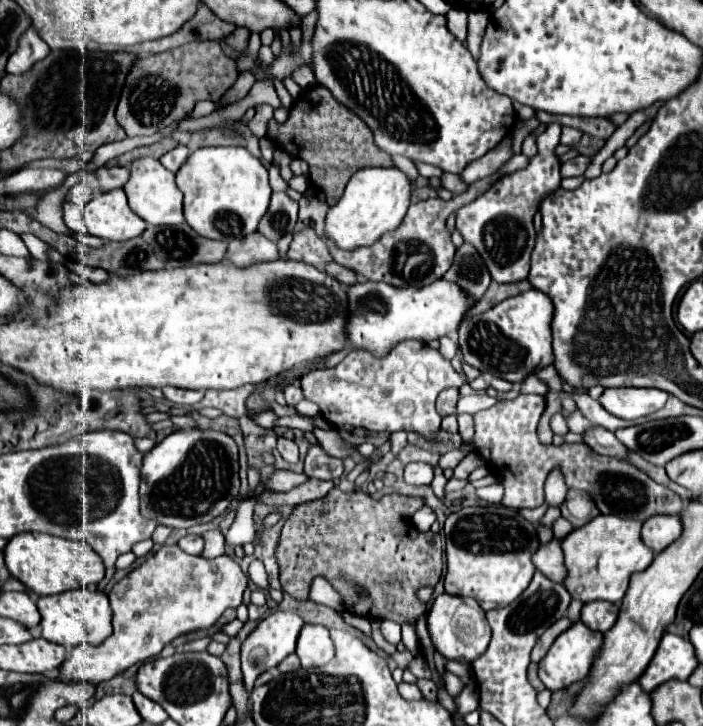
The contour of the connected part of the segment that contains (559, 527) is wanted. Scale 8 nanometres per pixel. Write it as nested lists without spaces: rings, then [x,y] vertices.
[[[560,516],[560,518],[554,522],[554,526],[552,526],[552,530],[554,530],[554,536],[556,536],[558,540],[566,538],[566,536],[568,536],[568,532],[570,532],[572,528],[574,528],[574,526],[572,526],[572,524],[570,524],[566,518],[562,518],[562,516]]]

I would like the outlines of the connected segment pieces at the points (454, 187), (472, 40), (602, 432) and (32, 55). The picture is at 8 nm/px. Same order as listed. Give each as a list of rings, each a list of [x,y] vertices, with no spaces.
[[[444,172],[442,178],[440,178],[440,182],[442,182],[442,188],[450,190],[452,194],[460,194],[460,192],[466,190],[466,186],[460,184],[460,178],[456,174],[450,174],[450,172]]]
[[[470,12],[468,14],[468,50],[472,52],[474,58],[478,58],[478,48],[480,48],[480,40],[482,34],[486,30],[488,24],[488,14],[486,12]]]
[[[592,424],[592,428],[588,428],[584,434],[582,434],[584,442],[598,454],[604,454],[604,456],[616,456],[616,458],[624,458],[626,456],[626,446],[614,436],[614,432],[598,426],[598,424]]]
[[[30,28],[20,44],[18,44],[18,50],[8,58],[8,64],[6,64],[6,72],[8,74],[18,74],[18,72],[26,72],[30,70],[38,60],[42,60],[46,54],[50,52],[50,48],[46,46],[46,42],[40,40],[40,36]]]

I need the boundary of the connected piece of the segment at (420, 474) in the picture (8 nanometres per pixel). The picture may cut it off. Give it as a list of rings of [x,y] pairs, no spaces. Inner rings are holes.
[[[410,462],[404,468],[404,482],[412,486],[422,486],[430,484],[434,478],[434,468],[426,462]]]

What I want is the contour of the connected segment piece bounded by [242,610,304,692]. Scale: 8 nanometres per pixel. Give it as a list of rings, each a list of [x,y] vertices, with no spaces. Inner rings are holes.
[[[276,610],[260,620],[256,630],[242,644],[242,674],[244,674],[246,692],[250,692],[254,688],[254,682],[262,672],[278,666],[288,654],[292,654],[296,650],[296,638],[298,638],[302,626],[304,626],[304,620],[296,612]]]

